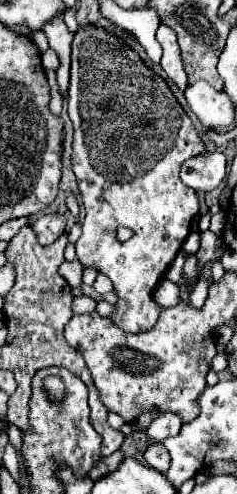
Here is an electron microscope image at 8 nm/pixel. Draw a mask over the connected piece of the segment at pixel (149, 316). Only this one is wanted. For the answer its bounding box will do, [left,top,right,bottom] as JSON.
[69,26,205,332]

